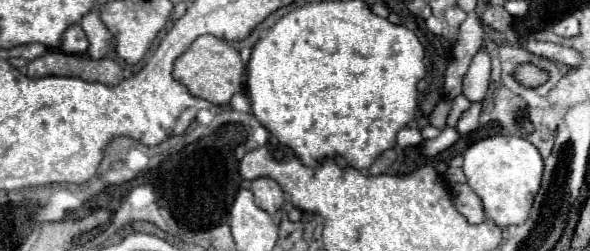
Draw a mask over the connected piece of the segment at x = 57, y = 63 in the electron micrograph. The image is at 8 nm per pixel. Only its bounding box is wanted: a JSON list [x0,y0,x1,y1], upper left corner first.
[28,51,124,85]

